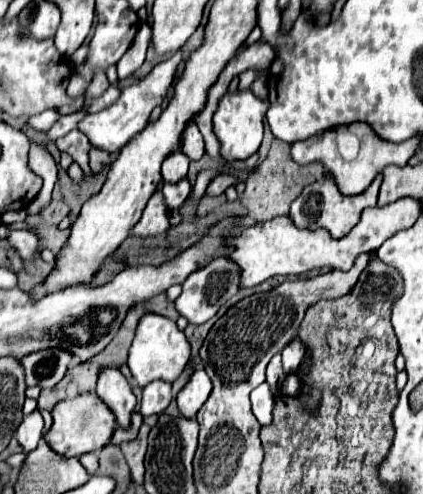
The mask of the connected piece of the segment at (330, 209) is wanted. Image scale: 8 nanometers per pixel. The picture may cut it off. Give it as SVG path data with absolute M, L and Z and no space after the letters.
M378 174L378 178L374 178L374 182L368 186L366 194L358 194L354 198L342 198L342 194L338 194L338 188L330 182L330 178L324 178L322 182L314 182L306 186L306 190L302 190L302 194L292 202L290 218L298 228L306 228L306 230L324 228L330 232L332 238L344 238L358 224L362 210L372 208L376 204L380 182L382 176Z

